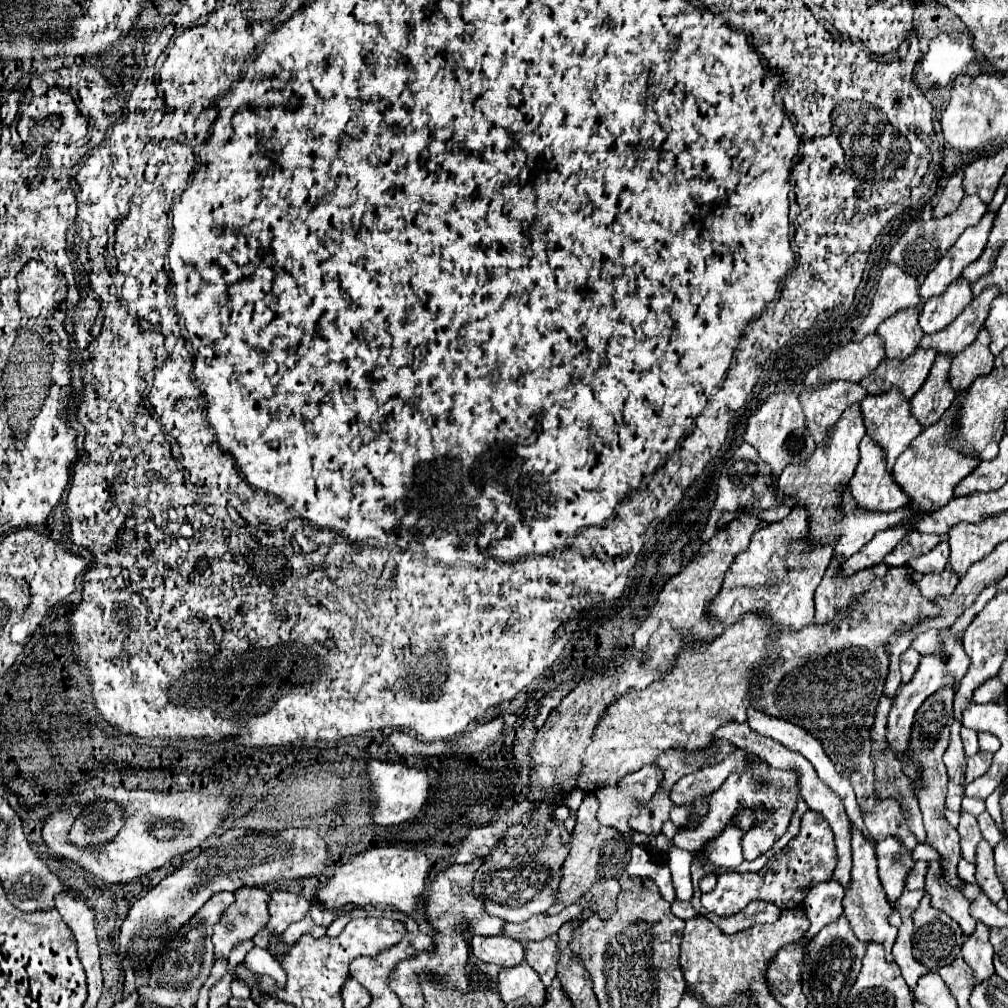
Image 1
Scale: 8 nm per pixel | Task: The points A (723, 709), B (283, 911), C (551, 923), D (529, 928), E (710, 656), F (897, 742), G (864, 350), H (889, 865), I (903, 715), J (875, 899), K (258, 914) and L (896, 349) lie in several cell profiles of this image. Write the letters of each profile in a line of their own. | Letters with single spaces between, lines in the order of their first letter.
A E
B
C D
F I
G
H
J
K
L

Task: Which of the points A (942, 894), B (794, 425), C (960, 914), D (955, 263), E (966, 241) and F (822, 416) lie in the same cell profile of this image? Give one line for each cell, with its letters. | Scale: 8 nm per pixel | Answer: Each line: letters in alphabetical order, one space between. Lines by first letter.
A C
B
D E
F

